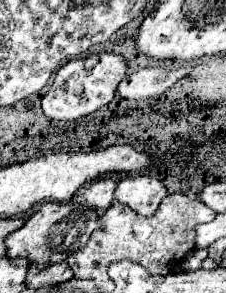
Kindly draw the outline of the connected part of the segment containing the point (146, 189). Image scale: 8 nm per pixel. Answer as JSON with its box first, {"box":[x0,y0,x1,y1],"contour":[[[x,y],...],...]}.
{"box":[116,176,166,216],"contour":[[[126,176],[118,182],[116,188],[116,200],[130,206],[134,212],[142,216],[152,216],[162,198],[166,196],[166,186],[160,178],[154,176]]]}

